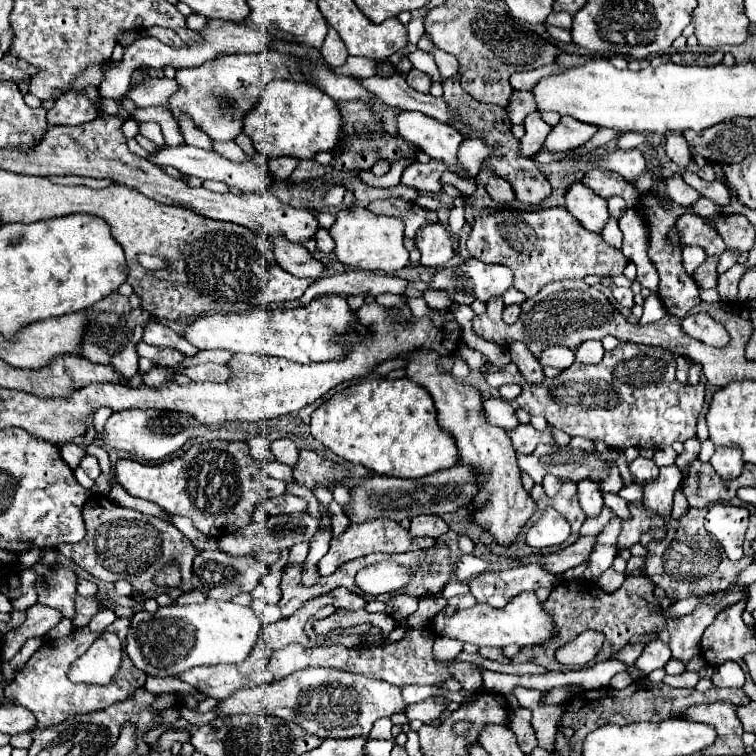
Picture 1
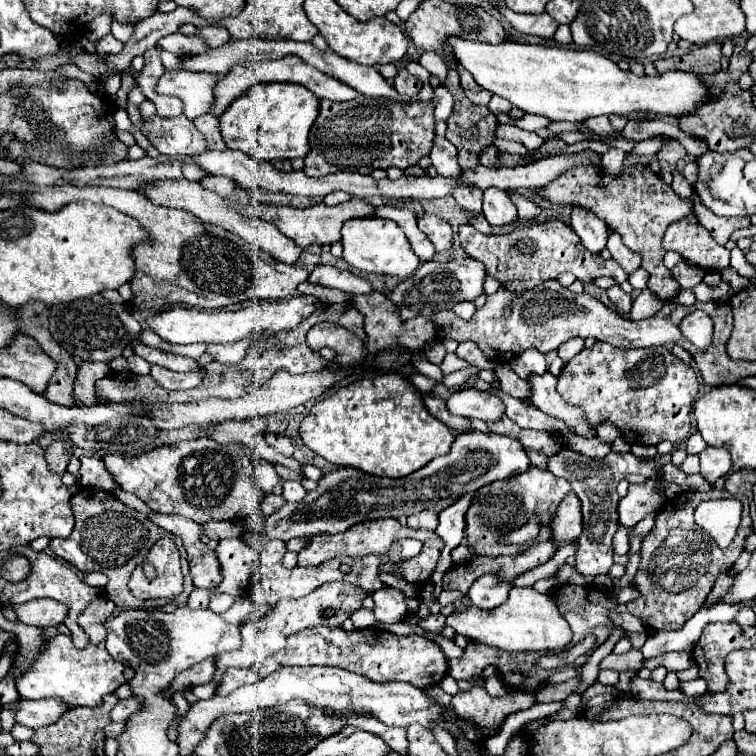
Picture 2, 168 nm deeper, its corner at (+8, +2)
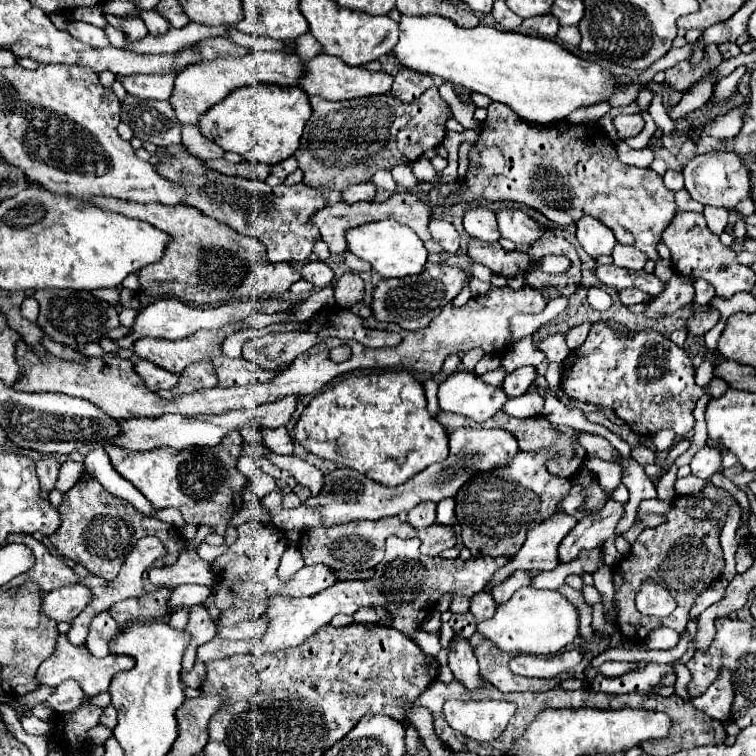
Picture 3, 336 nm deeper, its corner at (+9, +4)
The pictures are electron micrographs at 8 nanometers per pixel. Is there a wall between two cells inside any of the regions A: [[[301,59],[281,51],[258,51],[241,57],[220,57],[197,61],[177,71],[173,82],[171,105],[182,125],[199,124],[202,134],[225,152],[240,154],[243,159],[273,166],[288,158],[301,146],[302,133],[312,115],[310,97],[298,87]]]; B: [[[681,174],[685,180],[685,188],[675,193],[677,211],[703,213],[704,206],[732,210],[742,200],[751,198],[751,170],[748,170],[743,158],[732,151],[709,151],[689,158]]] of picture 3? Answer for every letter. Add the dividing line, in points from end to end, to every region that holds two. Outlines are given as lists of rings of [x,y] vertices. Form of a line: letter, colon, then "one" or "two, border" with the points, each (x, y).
A: two, border (297, 87), (267, 82), (236, 87), (220, 99), (198, 122)
B: two, border (685, 188), (693, 198), (703, 206)

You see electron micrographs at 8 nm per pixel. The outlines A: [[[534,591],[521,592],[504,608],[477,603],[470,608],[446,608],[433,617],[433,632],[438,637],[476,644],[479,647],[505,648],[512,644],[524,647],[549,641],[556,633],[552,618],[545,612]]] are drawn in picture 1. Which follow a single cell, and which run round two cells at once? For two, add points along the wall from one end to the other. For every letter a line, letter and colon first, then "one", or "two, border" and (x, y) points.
A: one

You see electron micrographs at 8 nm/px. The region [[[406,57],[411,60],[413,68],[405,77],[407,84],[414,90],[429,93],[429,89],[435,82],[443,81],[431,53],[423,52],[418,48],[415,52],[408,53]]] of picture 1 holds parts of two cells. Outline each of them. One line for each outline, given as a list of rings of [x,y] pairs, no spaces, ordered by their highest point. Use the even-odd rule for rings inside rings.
[[[418,48],[413,53],[408,53],[406,55],[409,60],[411,60],[411,64],[413,64],[413,68],[416,70],[421,70],[431,76],[433,79],[433,83],[439,82],[439,80],[443,81],[443,78],[440,76],[440,72],[438,69],[437,63],[434,61],[433,55],[431,53],[423,52],[420,48]]]
[[[412,68],[405,77],[407,84],[421,93],[429,93],[429,89],[434,84],[431,76],[421,70],[416,70],[416,68]]]

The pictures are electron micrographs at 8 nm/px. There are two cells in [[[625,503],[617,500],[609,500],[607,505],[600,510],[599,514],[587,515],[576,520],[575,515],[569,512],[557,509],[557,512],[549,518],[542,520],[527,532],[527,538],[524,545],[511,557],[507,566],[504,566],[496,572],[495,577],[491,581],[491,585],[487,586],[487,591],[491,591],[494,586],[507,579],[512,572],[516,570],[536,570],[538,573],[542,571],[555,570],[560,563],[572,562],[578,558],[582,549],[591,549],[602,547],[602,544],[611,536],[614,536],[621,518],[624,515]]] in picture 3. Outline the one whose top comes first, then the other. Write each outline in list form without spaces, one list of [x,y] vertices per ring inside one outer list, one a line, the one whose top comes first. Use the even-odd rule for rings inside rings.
[[[611,499],[599,514],[581,518],[559,546],[560,562],[574,561],[582,549],[602,547],[608,538],[614,536],[623,518],[624,508],[625,503]]]
[[[557,509],[557,512],[549,518],[542,520],[527,532],[524,545],[511,557],[507,566],[496,572],[487,586],[487,591],[491,591],[494,586],[507,579],[516,570],[555,570],[559,566],[559,546],[570,530],[578,524],[575,515]]]

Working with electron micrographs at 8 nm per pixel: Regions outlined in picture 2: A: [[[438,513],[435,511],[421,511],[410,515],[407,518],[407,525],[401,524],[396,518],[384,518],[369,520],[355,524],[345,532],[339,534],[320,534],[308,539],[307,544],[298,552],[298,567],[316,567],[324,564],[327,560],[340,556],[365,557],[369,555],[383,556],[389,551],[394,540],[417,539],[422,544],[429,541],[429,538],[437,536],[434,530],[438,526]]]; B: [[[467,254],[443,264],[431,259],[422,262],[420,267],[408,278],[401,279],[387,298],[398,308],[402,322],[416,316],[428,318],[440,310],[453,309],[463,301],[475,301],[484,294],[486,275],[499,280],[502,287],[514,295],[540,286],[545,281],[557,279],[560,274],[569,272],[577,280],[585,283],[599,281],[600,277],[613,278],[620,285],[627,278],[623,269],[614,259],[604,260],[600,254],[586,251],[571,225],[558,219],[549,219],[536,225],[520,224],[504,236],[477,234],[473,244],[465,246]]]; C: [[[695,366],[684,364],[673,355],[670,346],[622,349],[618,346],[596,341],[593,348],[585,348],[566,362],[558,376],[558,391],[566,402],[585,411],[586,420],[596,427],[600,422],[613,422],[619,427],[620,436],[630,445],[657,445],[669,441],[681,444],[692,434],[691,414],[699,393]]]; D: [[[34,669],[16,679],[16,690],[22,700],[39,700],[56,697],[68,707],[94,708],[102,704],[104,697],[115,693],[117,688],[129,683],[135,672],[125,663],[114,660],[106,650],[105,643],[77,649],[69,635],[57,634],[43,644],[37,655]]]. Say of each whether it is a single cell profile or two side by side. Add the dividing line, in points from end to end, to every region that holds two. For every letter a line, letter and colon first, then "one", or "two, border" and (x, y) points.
A: two, border (405, 525), (411, 528), (433, 531)
B: two, border (467, 255), (480, 261), (484, 266), (486, 274)
C: one
D: one

